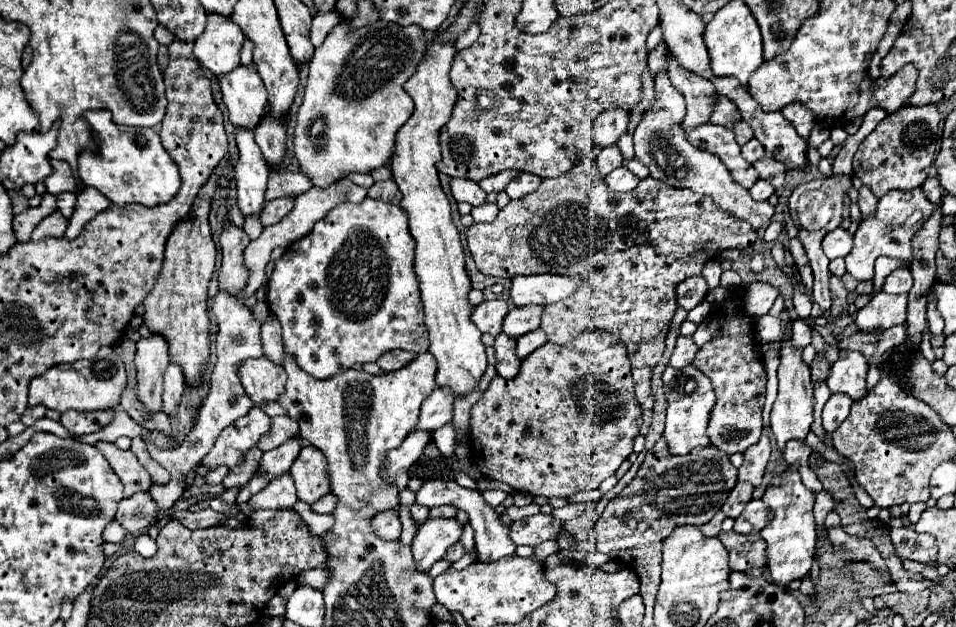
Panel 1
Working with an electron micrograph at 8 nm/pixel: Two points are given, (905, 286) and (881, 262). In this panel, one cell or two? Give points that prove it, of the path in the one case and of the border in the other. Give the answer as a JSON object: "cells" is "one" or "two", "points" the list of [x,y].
{"cells":"two","points":[[883,290],[883,283],[885,283],[887,275],[895,271],[895,269],[901,269],[904,267]]}

